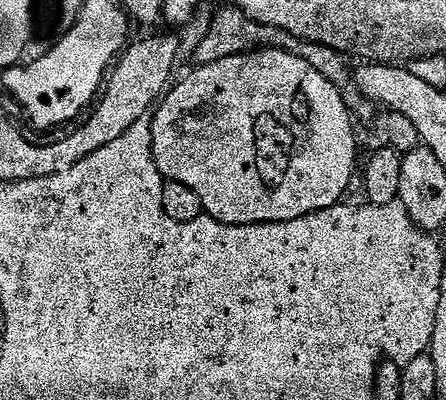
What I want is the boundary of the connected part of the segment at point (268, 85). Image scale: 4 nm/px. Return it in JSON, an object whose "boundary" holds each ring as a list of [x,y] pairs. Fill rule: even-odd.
{"boundary":[[[258,49],[247,54],[229,56],[227,59],[217,60],[216,63],[200,65],[193,70],[195,71],[188,78],[181,79],[179,83],[176,81],[166,91],[165,97],[158,103],[151,118],[153,156],[157,168],[163,173],[166,181],[185,184],[185,188],[193,188],[193,192],[197,192],[197,196],[201,196],[203,212],[206,217],[216,218],[218,222],[234,226],[288,222],[289,220],[297,220],[301,216],[315,214],[318,210],[324,210],[330,206],[340,205],[342,198],[339,197],[346,192],[347,185],[351,182],[351,173],[355,170],[356,123],[353,121],[348,103],[343,103],[342,96],[344,95],[338,87],[330,83],[305,59],[299,59],[287,51],[275,49]]]}

